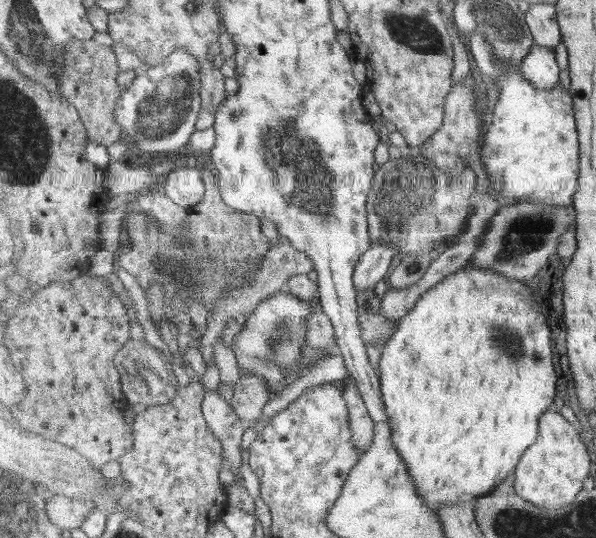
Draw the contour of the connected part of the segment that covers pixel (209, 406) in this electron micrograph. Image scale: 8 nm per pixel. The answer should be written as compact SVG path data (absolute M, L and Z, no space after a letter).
M216 389L206 390L203 413L210 430L221 443L224 450L223 458L227 465L239 468L242 464L240 446L242 446L246 424Z

